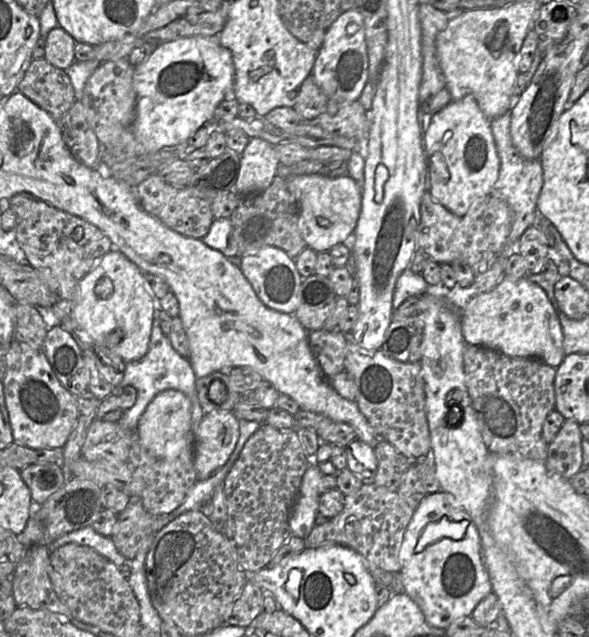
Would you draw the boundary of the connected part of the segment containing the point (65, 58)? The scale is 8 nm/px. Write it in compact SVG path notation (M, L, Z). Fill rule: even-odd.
M62 27L53 28L45 37L44 58L53 66L66 70L75 61L75 42Z

